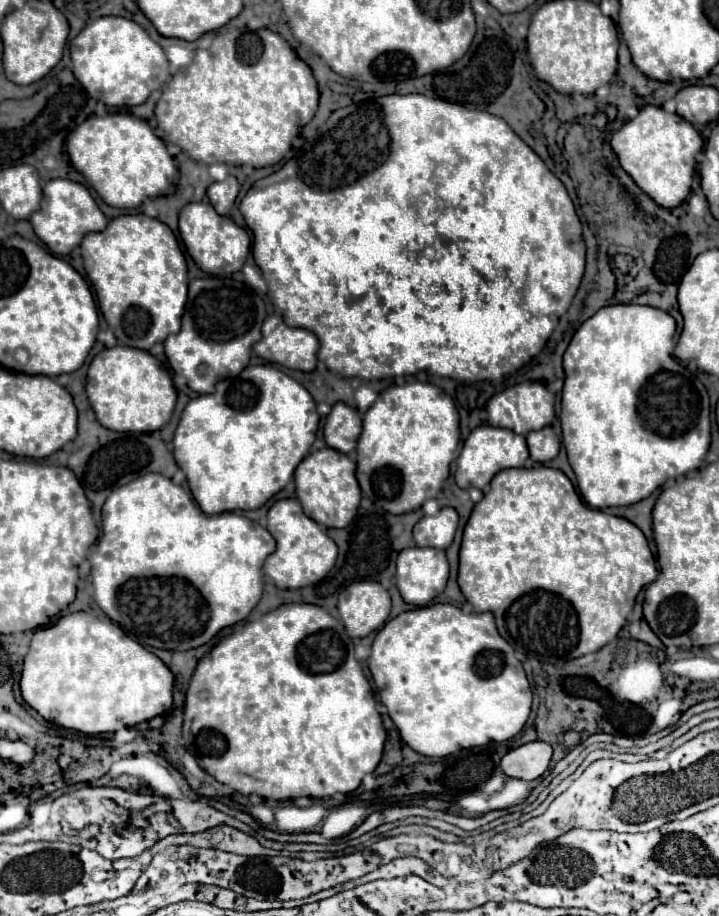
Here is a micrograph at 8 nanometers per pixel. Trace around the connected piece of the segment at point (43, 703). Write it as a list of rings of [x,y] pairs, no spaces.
[[[74,612],[34,632],[24,658],[20,692],[44,720],[84,734],[116,732],[172,708],[174,676],[168,666],[126,636],[114,622]]]

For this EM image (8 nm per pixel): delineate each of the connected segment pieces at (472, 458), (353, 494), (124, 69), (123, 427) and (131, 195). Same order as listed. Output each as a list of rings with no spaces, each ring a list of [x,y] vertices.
[[[478,426],[470,432],[470,436],[464,442],[464,448],[458,456],[458,468],[454,474],[454,480],[460,488],[486,488],[490,480],[506,468],[520,468],[528,460],[528,448],[526,438],[510,432],[506,428],[494,428],[494,426]]]
[[[322,448],[308,454],[296,468],[294,484],[296,496],[312,520],[324,524],[326,528],[346,528],[356,517],[362,497],[361,489],[354,476],[356,464],[342,452],[332,448]]]
[[[102,16],[84,26],[70,42],[70,56],[76,80],[106,106],[138,106],[170,78],[164,50],[136,22],[122,16]]]
[[[114,346],[94,356],[88,368],[86,394],[98,422],[114,432],[154,432],[172,416],[176,388],[170,372],[146,350]]]
[[[127,112],[84,120],[70,133],[65,148],[72,166],[114,208],[138,208],[146,198],[160,196],[178,176],[178,168],[164,142],[144,120]]]

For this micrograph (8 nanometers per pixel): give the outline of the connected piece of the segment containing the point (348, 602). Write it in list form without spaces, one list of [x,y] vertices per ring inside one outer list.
[[[354,582],[340,594],[338,612],[348,636],[364,638],[386,624],[390,616],[390,594],[378,582]]]

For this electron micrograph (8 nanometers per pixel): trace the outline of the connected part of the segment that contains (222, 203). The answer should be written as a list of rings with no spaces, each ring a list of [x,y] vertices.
[[[228,176],[222,182],[214,182],[214,184],[208,186],[210,204],[214,206],[214,210],[218,214],[228,214],[236,196],[238,196],[238,190],[240,190],[240,184],[234,176]]]

